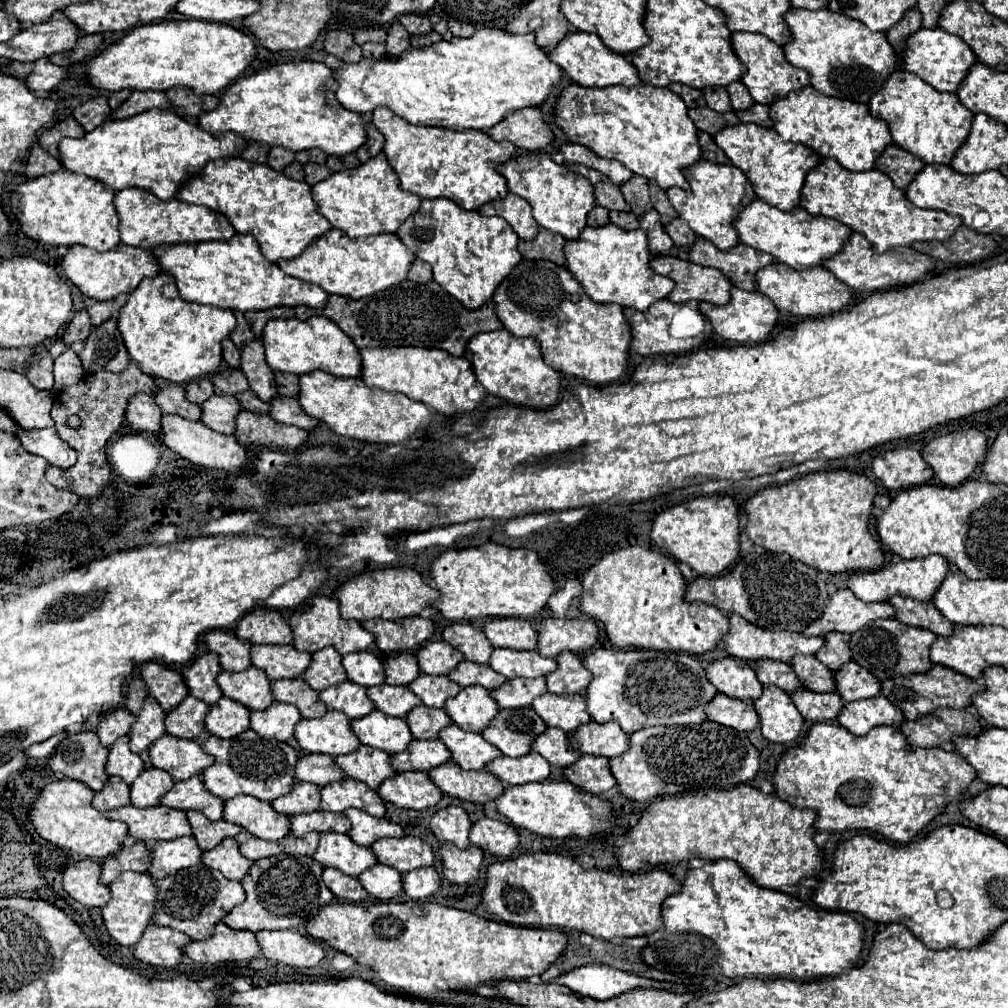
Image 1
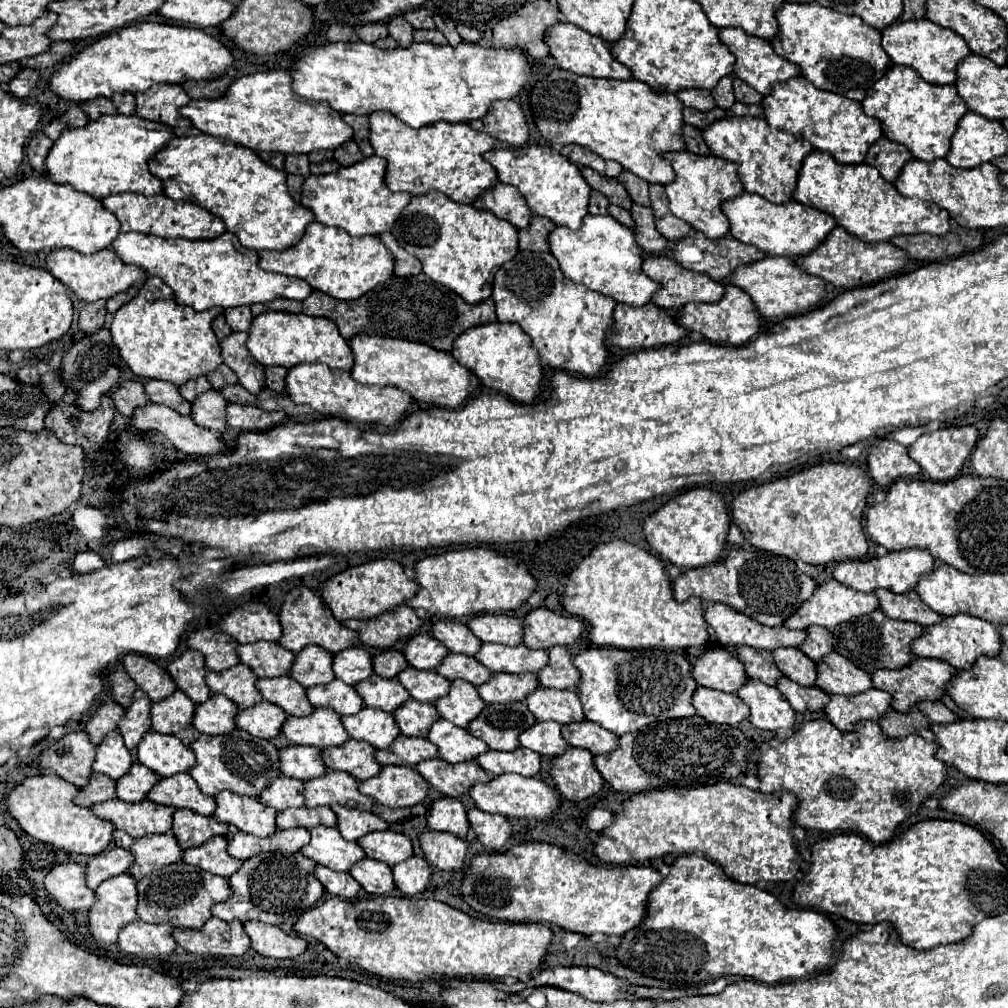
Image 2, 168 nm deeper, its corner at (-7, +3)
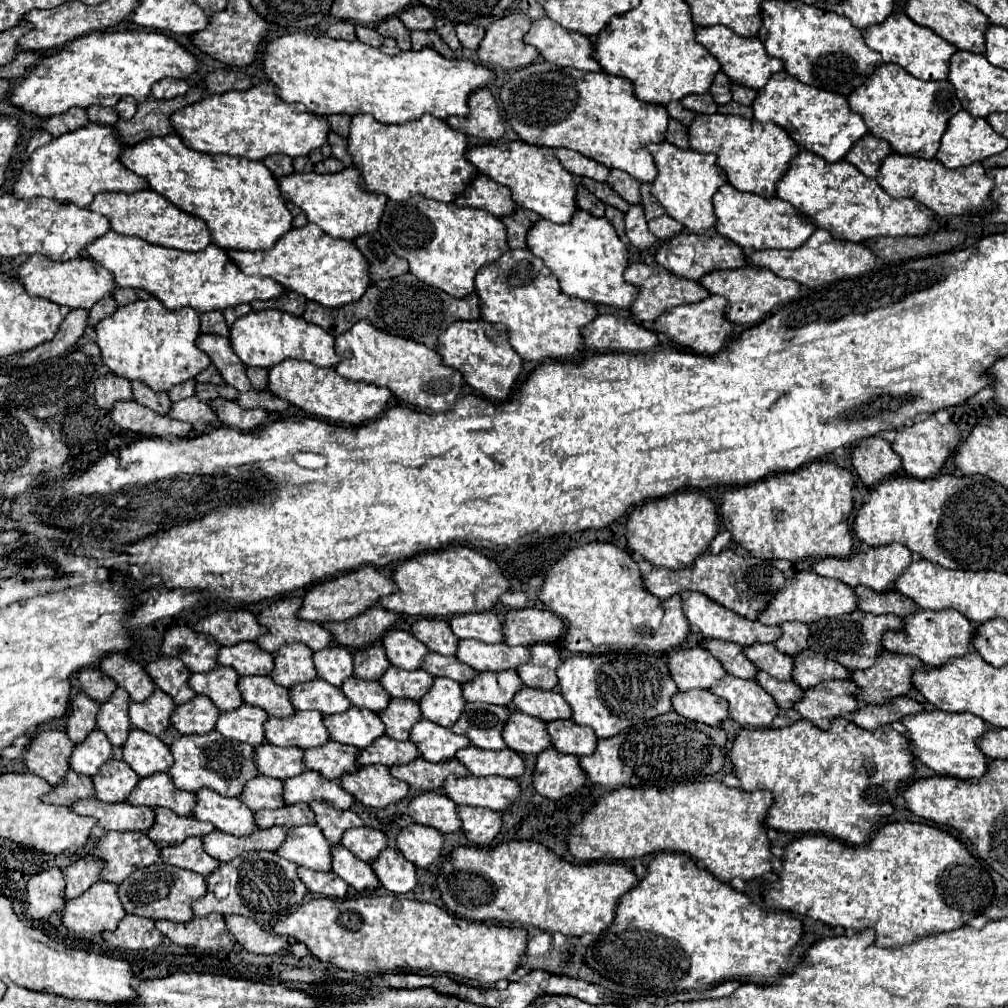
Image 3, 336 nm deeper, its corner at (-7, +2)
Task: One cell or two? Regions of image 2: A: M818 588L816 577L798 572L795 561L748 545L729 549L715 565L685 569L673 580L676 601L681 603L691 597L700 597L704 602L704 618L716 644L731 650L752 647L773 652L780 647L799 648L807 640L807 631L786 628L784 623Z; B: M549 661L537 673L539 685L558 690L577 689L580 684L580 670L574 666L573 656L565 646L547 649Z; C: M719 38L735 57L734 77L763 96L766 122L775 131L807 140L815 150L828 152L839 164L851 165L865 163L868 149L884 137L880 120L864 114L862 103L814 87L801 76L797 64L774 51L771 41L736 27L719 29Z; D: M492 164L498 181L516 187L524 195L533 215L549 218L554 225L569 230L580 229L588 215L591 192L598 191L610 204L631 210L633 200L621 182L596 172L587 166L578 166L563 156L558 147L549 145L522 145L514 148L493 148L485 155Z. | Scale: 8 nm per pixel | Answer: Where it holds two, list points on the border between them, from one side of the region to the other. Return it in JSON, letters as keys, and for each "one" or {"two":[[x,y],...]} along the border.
{"A":{"two":[[704,602],[724,603],[765,625],[783,625]]},"B":"one","C":{"two":[[800,76],[779,82],[768,95],[763,97]]},"D":{"two":[[579,166],[579,172],[583,180],[593,190]]}}

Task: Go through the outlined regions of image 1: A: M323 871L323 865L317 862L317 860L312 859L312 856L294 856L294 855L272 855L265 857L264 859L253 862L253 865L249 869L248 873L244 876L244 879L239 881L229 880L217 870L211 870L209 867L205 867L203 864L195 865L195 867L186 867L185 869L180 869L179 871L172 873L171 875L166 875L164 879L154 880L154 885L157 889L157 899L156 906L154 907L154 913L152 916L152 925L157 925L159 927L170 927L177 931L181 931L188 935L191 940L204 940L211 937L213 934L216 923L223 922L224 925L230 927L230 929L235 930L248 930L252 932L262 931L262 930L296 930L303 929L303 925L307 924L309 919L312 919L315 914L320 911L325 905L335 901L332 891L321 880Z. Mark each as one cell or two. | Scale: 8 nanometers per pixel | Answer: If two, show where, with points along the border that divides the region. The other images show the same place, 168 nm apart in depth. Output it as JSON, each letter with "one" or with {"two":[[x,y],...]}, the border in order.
{"A":{"two":[[241,882],[244,900],[237,904],[222,921]]}}

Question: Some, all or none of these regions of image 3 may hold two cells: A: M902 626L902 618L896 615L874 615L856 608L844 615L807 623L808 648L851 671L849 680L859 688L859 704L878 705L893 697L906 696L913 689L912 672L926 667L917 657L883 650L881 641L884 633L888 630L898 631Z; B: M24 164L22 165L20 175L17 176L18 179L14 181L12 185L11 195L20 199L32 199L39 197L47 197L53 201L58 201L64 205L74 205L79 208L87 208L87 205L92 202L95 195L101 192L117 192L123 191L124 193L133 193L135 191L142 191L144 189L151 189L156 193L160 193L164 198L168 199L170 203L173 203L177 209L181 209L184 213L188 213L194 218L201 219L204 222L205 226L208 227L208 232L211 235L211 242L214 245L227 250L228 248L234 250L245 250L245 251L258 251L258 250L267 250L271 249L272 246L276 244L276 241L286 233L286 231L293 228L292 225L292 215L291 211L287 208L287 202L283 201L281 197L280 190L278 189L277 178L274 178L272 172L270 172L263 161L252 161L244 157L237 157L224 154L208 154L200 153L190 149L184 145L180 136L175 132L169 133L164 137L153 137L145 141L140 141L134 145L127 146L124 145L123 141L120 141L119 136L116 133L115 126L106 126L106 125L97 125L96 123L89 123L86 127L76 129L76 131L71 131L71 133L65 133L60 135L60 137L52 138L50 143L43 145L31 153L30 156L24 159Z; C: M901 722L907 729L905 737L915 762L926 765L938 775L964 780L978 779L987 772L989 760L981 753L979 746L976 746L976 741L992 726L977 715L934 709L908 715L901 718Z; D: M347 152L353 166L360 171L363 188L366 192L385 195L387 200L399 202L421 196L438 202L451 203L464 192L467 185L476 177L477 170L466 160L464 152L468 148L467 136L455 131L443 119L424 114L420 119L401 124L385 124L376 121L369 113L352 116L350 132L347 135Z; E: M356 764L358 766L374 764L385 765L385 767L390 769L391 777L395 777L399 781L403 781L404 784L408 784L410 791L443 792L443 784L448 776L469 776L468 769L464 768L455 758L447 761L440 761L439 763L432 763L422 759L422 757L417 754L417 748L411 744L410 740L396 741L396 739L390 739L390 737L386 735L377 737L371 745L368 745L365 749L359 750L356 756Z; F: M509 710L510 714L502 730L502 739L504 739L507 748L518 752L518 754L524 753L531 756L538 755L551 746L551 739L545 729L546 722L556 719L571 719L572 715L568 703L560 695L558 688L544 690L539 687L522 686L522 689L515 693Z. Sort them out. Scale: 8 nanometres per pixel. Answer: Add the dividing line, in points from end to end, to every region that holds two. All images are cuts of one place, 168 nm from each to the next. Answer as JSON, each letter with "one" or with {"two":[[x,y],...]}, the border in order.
{"A":{"two":[[882,649],[874,657],[874,661],[868,668],[856,669],[851,672]]},"B":{"two":[[126,145],[119,153],[117,160],[140,176],[147,183],[148,187]]},"C":"one","D":"one","E":{"two":[[419,756],[408,762],[388,767]]},"F":{"two":[[511,705],[527,714],[537,716],[545,722]]}}

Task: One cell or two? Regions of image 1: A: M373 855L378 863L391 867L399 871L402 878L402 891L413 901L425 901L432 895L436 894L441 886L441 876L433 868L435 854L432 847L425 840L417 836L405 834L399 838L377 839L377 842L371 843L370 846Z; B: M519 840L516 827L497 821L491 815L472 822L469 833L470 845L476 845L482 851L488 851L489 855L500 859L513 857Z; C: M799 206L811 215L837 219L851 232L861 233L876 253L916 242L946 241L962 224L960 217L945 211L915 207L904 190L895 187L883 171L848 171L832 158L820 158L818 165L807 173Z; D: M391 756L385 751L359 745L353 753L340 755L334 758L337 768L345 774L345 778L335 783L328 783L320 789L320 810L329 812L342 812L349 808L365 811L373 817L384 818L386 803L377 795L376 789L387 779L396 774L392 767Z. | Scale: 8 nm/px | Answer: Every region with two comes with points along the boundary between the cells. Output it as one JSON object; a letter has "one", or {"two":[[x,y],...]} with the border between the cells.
{"A":{"two":[[432,866],[419,866],[401,874]]},"B":"one","C":"one","D":{"two":[[346,777],[349,776],[360,780],[375,790]]}}

